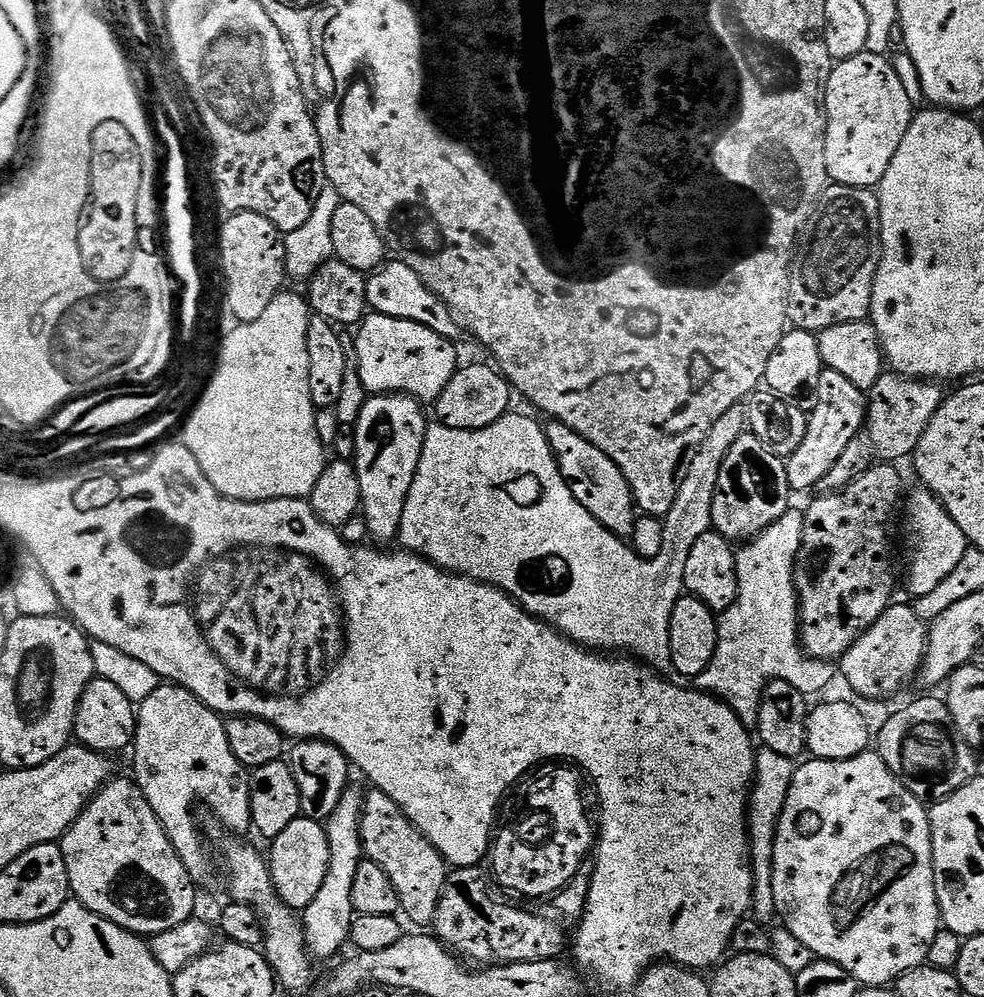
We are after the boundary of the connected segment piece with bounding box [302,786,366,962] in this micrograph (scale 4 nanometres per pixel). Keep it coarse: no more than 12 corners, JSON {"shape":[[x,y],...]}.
{"shape":[[349,788],[326,821],[330,866],[302,913],[304,946],[328,960],[352,930],[366,859],[364,792]]}

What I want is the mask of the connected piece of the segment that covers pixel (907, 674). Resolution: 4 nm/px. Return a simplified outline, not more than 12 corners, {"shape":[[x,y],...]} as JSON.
{"shape":[[893,603],[838,661],[868,700],[917,679],[929,625]]}

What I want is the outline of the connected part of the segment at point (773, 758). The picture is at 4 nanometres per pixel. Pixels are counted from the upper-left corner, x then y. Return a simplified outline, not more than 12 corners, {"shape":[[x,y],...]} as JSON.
{"shape":[[756,753],[747,813],[756,880],[754,912],[776,916],[772,859],[776,827],[797,765]]}

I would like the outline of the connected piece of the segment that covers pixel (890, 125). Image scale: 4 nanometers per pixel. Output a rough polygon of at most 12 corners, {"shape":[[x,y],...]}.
{"shape":[[887,55],[824,87],[831,183],[875,189],[914,115]]}

